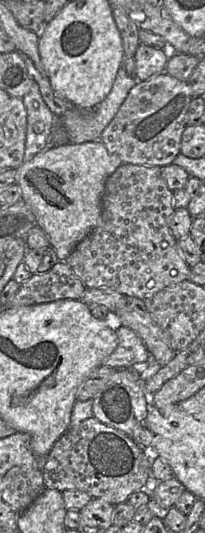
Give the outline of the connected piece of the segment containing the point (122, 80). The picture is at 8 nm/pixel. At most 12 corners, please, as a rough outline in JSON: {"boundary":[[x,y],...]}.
{"boundary":[[122,65],[110,93],[56,118],[71,144],[101,140],[137,82]]}

